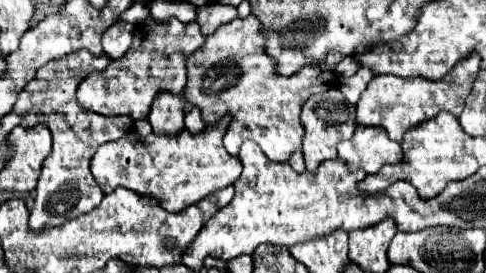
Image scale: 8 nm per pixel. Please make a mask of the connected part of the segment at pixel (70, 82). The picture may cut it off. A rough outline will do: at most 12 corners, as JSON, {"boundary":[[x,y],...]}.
{"boundary":[[74,52],[46,84],[54,146],[38,178],[30,230],[64,224],[104,196],[90,172],[130,116],[82,110],[74,90],[108,58]]}

